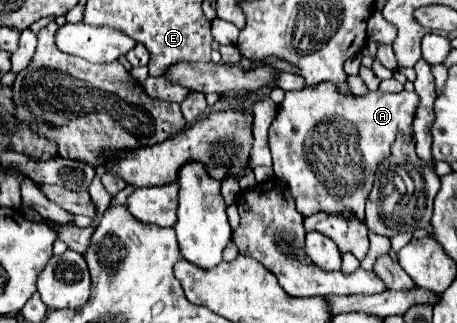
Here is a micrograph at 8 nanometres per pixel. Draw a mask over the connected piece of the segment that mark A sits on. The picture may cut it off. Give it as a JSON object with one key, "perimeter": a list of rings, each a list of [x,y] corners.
{"perimeter":[[[333,82],[319,84],[317,88],[303,88],[285,92],[285,100],[279,106],[279,112],[269,128],[269,148],[273,154],[275,176],[281,176],[291,196],[295,198],[297,212],[311,216],[317,212],[329,212],[337,216],[357,216],[365,218],[365,200],[367,192],[373,186],[373,176],[377,164],[389,156],[389,146],[393,144],[397,132],[411,134],[411,120],[415,116],[419,96],[415,92],[367,92],[365,96],[343,94]]]}

